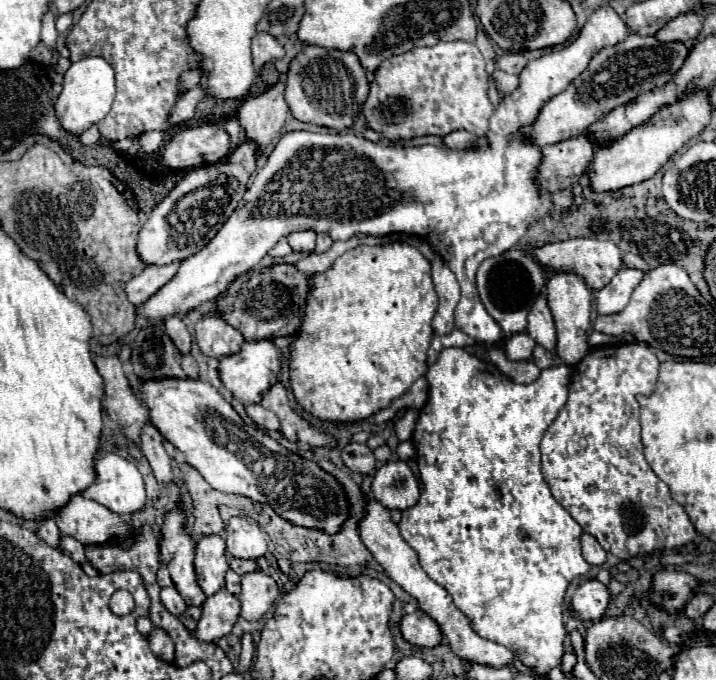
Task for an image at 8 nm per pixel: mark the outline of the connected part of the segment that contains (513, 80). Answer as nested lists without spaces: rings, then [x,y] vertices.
[[[500,70],[494,72],[494,80],[496,80],[496,86],[498,86],[500,94],[504,94],[504,96],[512,94],[520,86],[518,76],[512,76],[512,74],[506,74],[506,72],[500,72]]]

